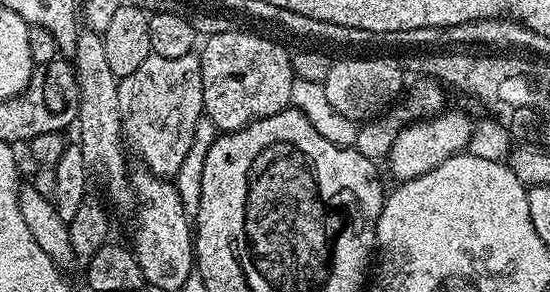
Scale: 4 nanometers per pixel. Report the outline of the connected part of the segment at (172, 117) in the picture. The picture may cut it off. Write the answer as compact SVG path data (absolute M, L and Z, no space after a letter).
M151 54L136 70L118 81L120 98L120 118L122 131L127 145L143 160L145 171L154 176L173 178L177 176L180 166L184 166L184 157L192 148L192 138L196 134L196 122L203 119L204 82L202 81L202 62L197 55L184 58L160 58Z

